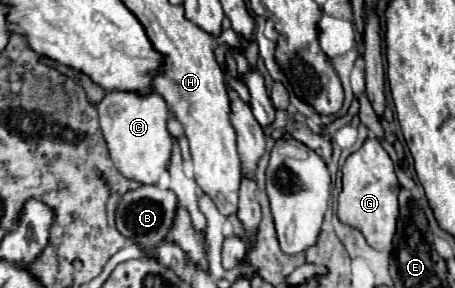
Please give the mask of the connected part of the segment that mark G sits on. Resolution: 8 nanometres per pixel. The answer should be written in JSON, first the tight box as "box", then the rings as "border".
{"box":[338,137,400,249],"border":[[[368,137],[342,167],[342,191],[338,197],[340,221],[360,229],[374,249],[390,249],[398,221],[398,189],[400,183],[388,151],[376,137]]]}

